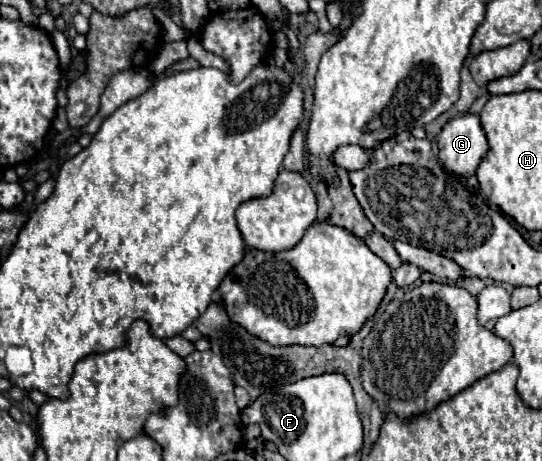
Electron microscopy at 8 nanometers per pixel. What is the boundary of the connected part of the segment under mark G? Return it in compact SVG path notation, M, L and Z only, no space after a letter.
M464 113L448 121L438 135L438 149L438 159L448 171L462 177L474 175L488 153L478 115Z

